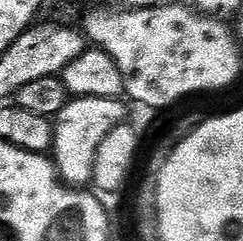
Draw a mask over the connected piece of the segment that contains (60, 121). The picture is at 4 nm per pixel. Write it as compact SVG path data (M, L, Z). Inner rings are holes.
M104 97L71 98L66 108L53 120L54 145L52 158L62 182L79 189L85 188L94 178L96 149L112 129L127 122L127 104L121 98L105 99ZM123 103L123 104L122 104ZM87 183L87 184L86 184Z

